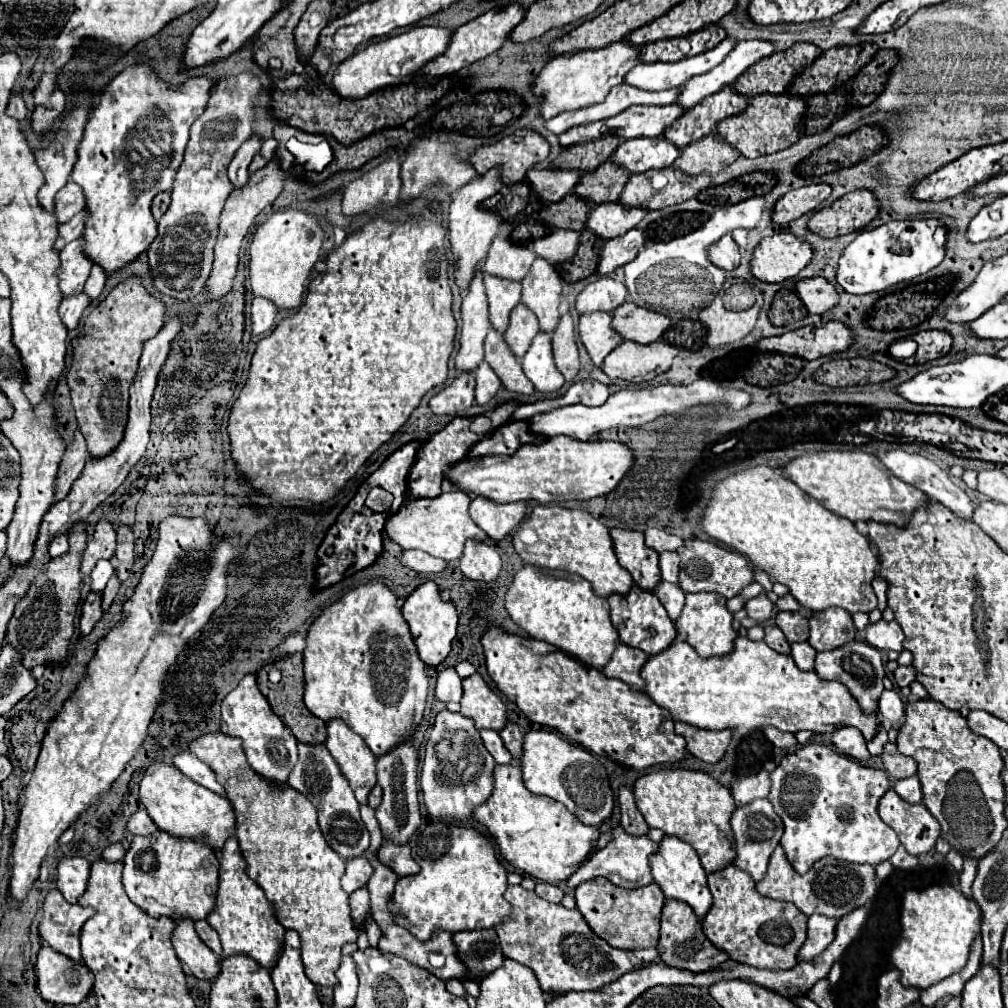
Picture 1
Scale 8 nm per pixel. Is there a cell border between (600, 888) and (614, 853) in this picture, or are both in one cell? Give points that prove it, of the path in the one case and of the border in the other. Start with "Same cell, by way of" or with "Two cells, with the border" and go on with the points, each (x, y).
Two cells, with the border (574, 891), (578, 885), (600, 877), (606, 878), (615, 886), (626, 888), (627, 890), (639, 889), (655, 882)

